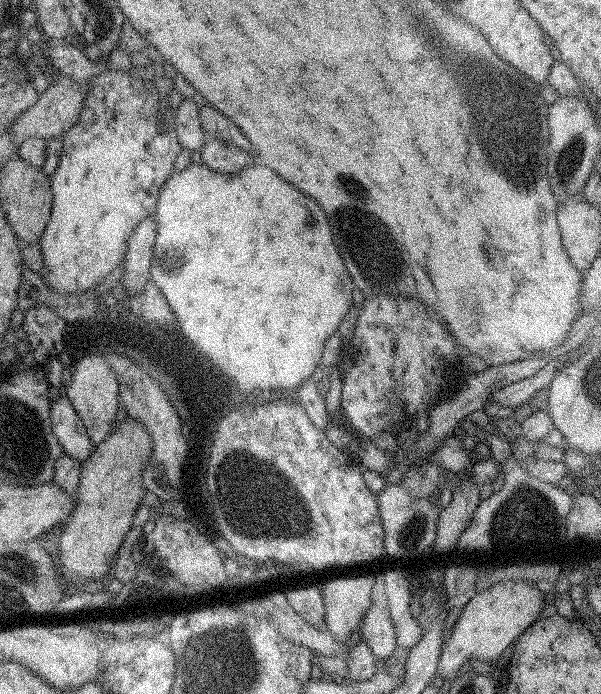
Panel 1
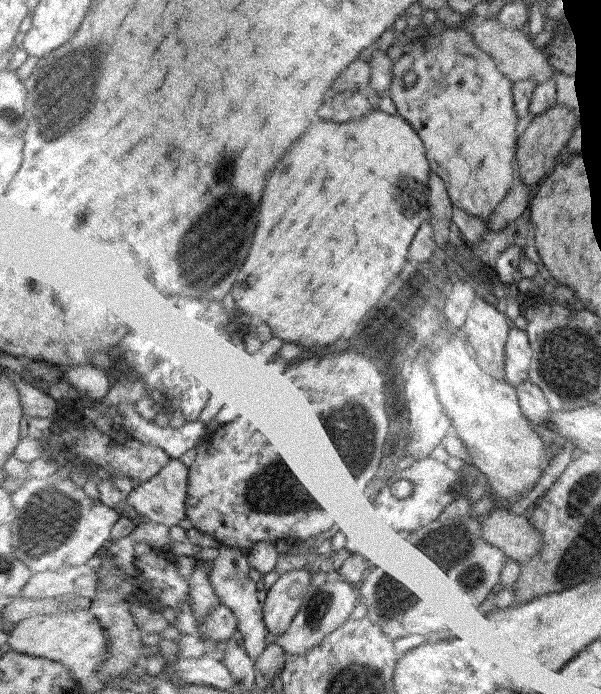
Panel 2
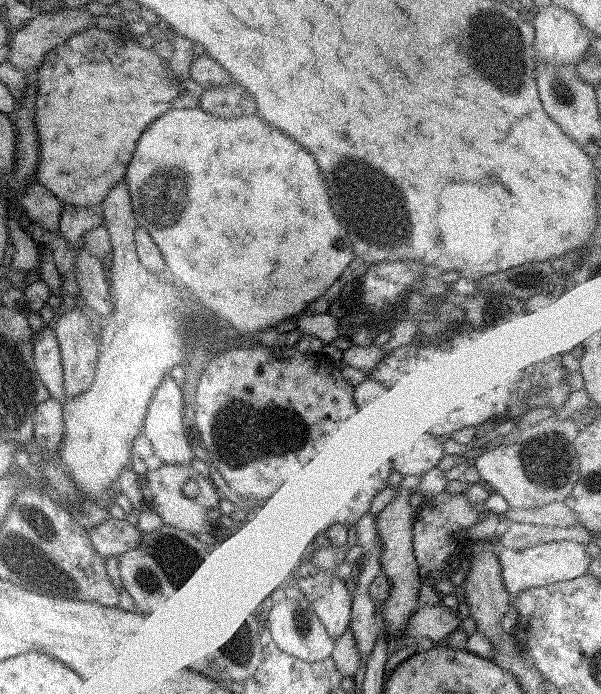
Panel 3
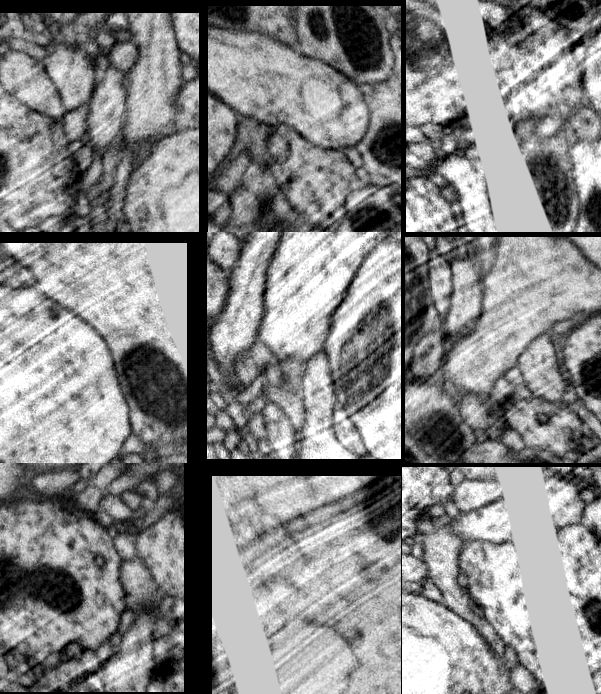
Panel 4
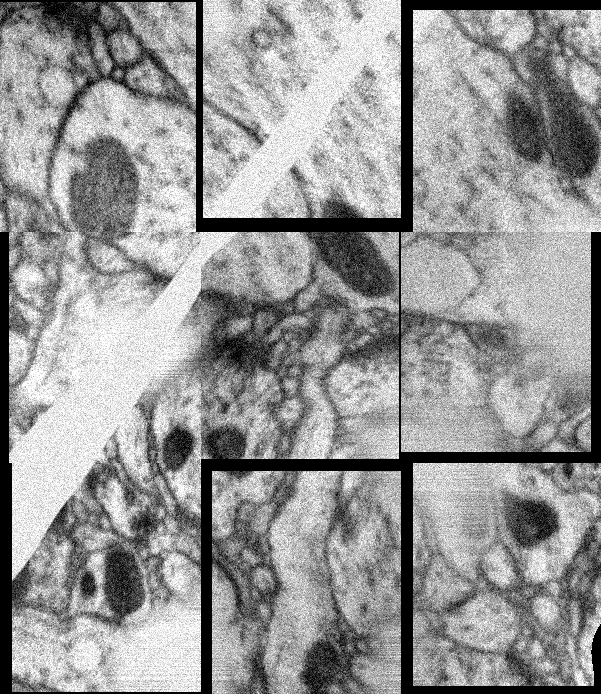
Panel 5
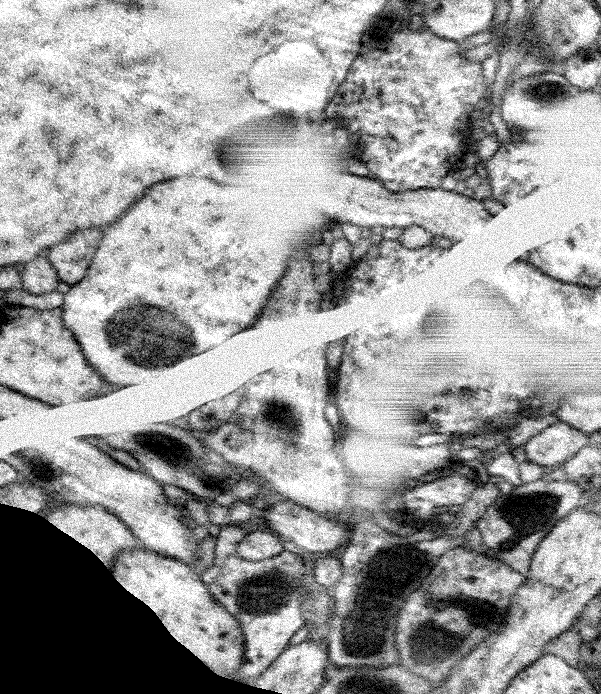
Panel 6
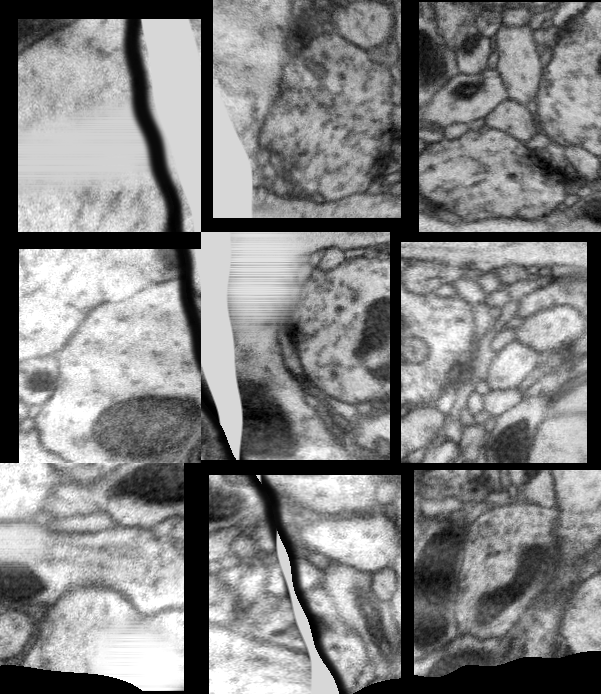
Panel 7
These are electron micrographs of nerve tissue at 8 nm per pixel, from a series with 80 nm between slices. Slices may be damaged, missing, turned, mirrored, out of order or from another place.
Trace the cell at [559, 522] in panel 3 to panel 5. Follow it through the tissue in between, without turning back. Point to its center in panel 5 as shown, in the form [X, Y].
[499, 569]

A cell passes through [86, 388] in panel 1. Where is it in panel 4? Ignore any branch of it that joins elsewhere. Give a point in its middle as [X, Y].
[467, 298]

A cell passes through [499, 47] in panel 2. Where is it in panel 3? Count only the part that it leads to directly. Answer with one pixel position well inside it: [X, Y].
[45, 32]

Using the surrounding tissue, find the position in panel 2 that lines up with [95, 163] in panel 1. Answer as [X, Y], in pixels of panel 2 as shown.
[476, 113]

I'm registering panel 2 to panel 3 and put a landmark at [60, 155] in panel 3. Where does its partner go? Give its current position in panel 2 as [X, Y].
[489, 161]

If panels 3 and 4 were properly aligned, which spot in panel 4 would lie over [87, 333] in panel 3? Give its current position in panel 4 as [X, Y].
[479, 277]

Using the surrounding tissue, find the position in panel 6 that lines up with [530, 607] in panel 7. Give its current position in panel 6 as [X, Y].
[474, 667]

